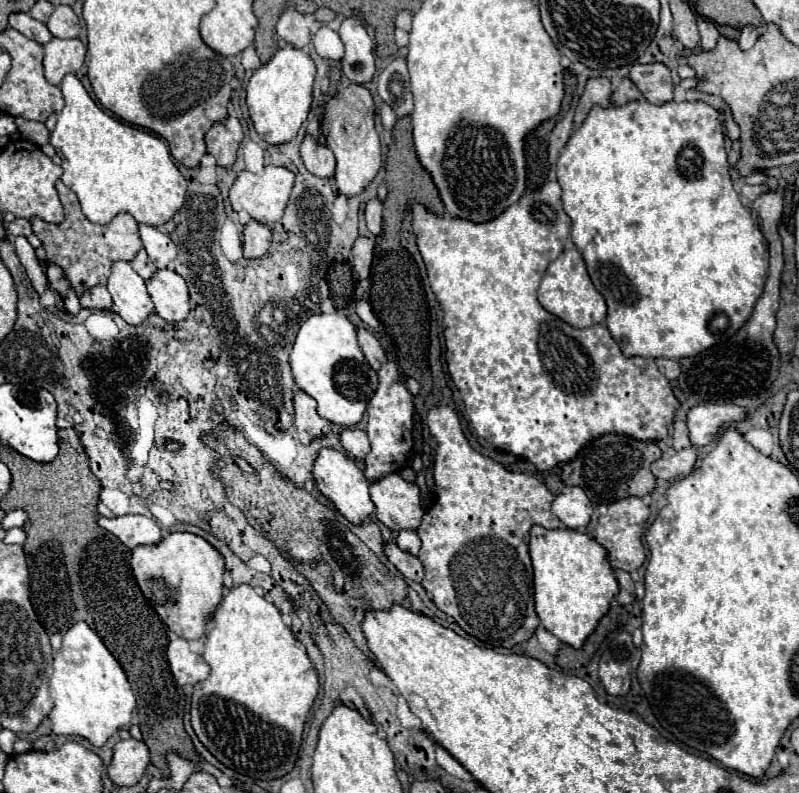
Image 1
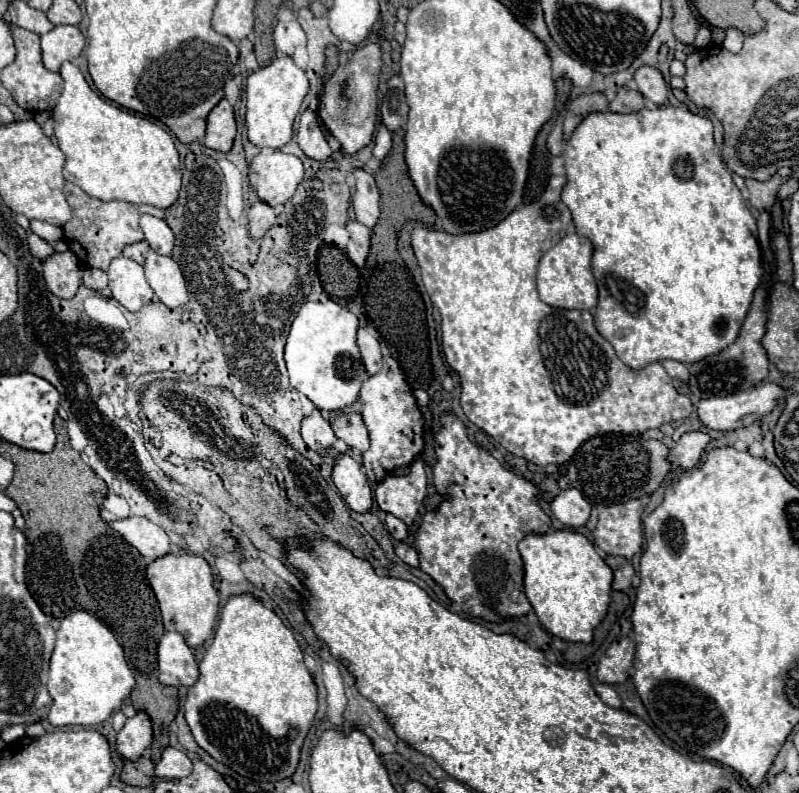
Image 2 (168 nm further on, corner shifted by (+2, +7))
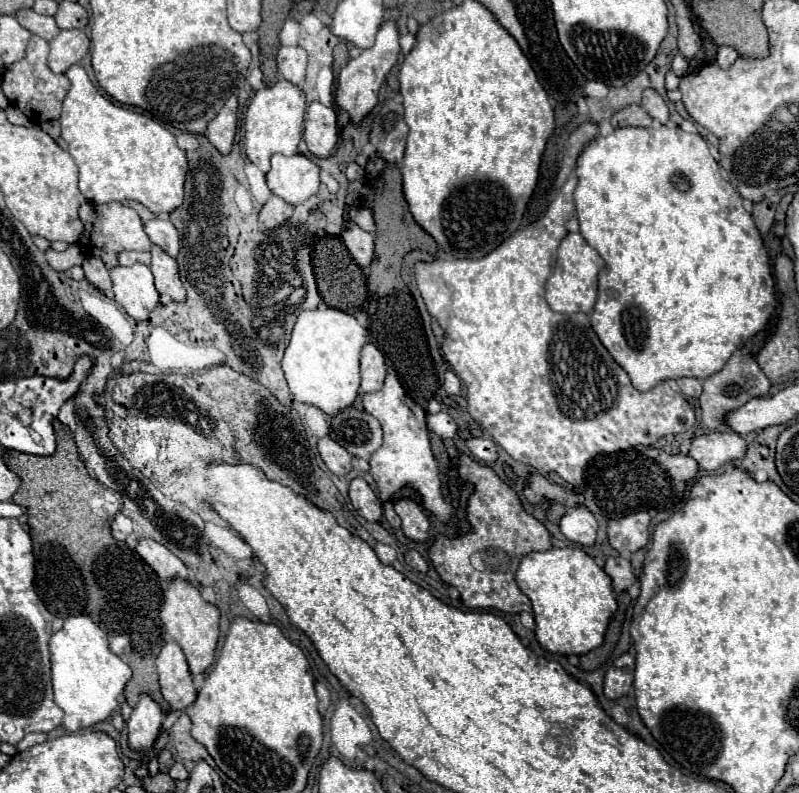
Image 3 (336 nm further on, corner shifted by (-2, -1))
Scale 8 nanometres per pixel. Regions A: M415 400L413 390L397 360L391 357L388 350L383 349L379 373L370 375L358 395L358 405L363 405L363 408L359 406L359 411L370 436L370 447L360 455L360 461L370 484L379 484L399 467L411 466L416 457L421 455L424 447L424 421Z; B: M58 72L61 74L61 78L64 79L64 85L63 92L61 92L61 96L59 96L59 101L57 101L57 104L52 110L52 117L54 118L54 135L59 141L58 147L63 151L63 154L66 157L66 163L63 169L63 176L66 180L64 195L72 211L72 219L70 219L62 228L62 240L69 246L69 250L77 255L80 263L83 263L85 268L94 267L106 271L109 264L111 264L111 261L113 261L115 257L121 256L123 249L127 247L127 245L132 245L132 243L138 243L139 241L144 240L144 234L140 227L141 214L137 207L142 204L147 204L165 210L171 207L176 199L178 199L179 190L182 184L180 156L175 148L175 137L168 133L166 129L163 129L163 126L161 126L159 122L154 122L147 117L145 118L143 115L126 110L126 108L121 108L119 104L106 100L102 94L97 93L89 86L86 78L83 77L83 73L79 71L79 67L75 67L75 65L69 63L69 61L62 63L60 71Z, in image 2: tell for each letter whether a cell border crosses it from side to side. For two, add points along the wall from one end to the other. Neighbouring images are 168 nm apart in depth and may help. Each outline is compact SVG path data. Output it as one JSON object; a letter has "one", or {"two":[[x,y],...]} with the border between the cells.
{"A":"one","B":{"two":[[66,182],[73,182],[91,196],[102,200],[119,198],[131,202],[136,207]]}}

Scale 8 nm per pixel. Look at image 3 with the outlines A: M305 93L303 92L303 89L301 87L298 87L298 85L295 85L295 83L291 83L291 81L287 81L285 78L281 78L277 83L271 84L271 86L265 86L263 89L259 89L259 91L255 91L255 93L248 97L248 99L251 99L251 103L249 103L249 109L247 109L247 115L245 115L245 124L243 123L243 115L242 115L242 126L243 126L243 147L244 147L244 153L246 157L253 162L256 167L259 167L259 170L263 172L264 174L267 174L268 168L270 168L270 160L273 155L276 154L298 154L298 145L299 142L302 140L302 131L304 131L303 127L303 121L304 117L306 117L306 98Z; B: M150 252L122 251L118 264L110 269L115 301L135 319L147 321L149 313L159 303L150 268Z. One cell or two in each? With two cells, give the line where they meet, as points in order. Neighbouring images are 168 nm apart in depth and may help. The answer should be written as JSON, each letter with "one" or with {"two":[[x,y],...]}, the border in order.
{"A":"one","B":{"two":[[117,265],[143,262],[149,266]]}}

